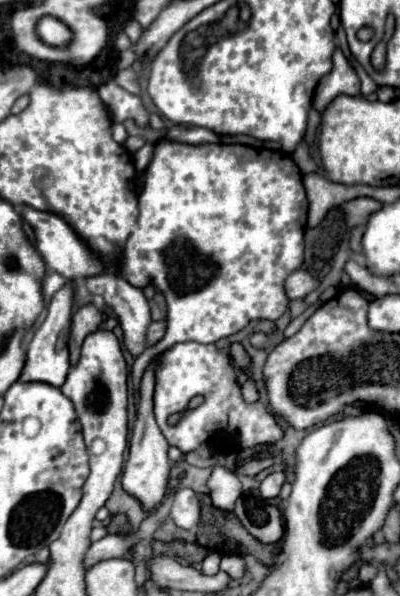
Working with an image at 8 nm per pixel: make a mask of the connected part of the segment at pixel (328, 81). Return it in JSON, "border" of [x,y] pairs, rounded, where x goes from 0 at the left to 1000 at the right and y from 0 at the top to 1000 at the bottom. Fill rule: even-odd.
{"border":[[[840,81],[835,87],[835,114],[825,124],[815,124],[790,148],[785,158],[785,178],[790,185],[810,185],[840,161],[850,158],[870,158],[870,161],[895,161],[900,158],[900,134],[885,121],[885,114],[875,111],[875,104],[865,101],[865,94],[855,91],[850,81]]]}

